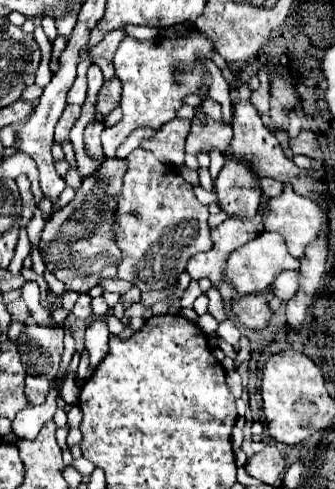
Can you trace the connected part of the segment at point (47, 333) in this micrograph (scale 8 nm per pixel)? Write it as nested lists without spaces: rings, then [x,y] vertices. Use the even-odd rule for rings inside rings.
[[[31,313],[27,315],[23,325],[25,329],[21,331],[17,343],[29,379],[33,379],[33,383],[37,383],[37,379],[41,377],[53,379],[57,375],[63,353],[65,327],[53,317],[49,325],[39,325]]]

